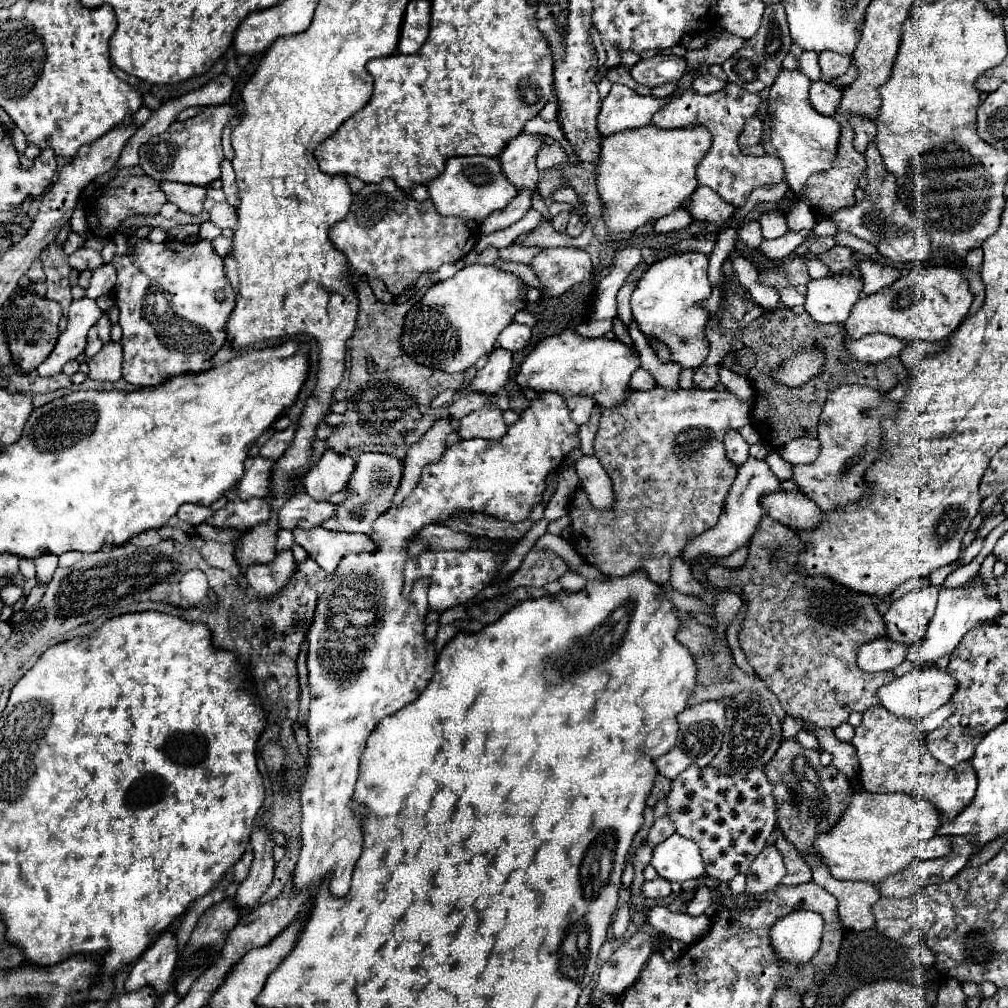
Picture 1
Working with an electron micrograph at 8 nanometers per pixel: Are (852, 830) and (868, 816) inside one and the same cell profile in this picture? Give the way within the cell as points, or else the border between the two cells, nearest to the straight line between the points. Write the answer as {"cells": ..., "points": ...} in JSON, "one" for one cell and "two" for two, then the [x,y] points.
{"cells":"one","points":[[862,829]]}

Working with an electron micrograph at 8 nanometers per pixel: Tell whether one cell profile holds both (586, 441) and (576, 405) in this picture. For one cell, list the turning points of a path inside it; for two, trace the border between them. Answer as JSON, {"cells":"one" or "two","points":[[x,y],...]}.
{"cells":"two","points":[[580,426],[590,421],[591,413],[594,411],[594,408],[597,407]]}

